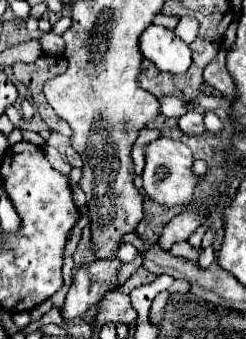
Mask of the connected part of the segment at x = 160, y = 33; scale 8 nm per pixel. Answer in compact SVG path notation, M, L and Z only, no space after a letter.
M150 25L138 39L138 49L144 59L154 63L160 71L168 73L184 73L192 63L190 47L174 35L158 25Z

